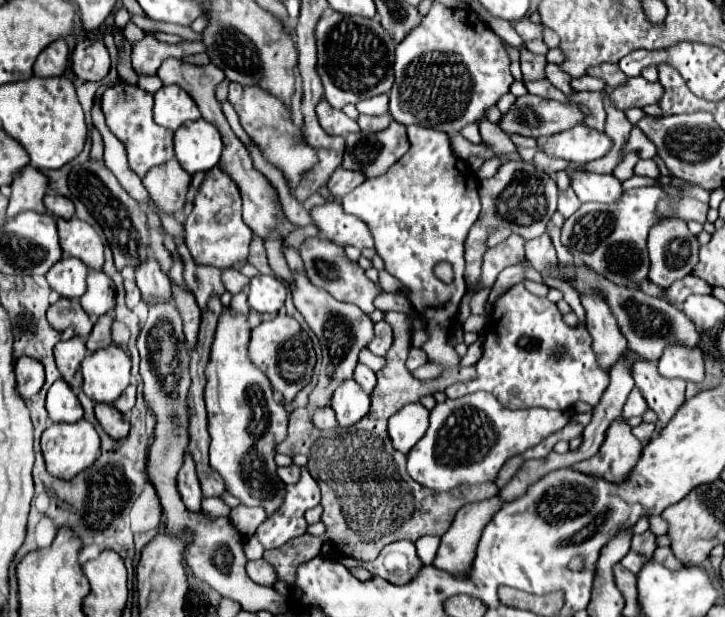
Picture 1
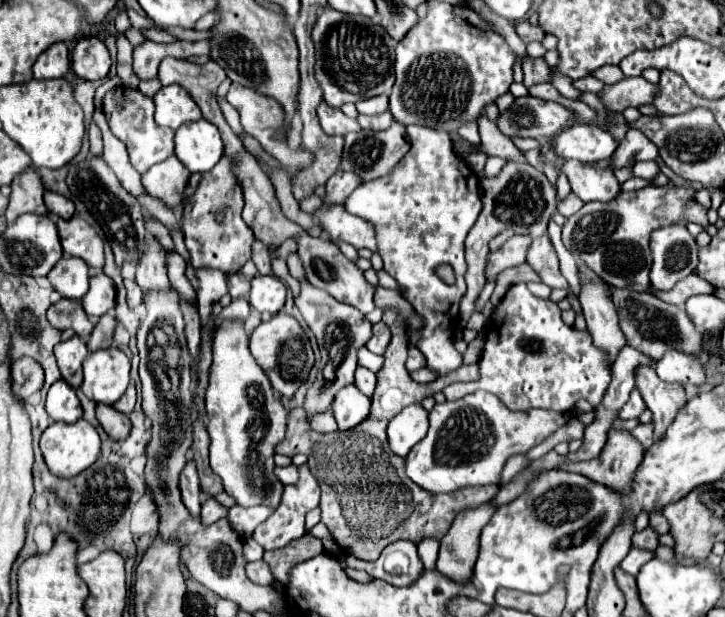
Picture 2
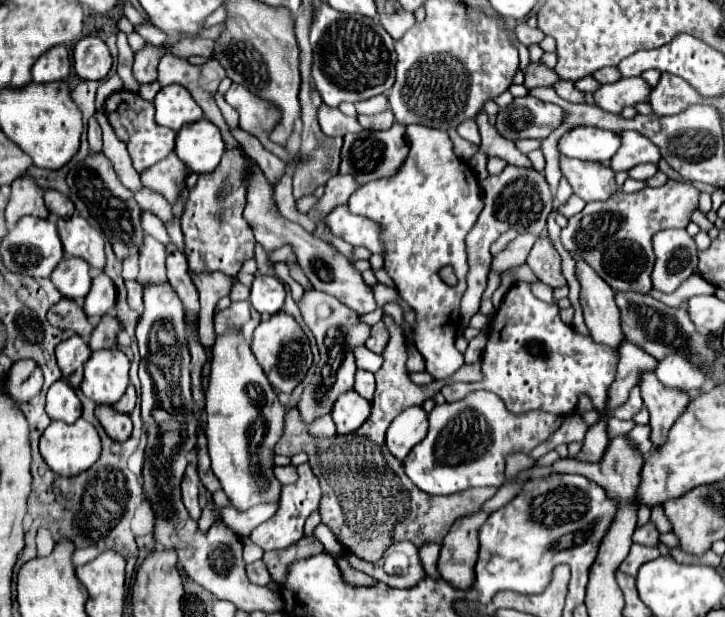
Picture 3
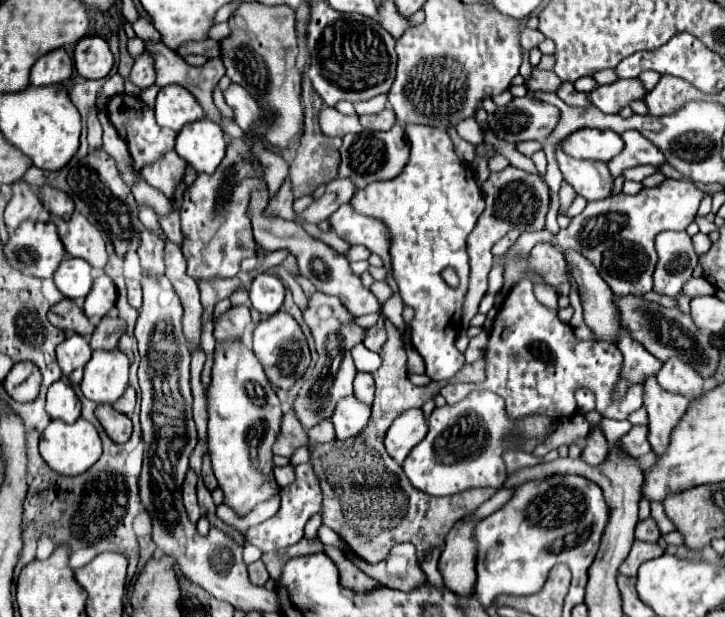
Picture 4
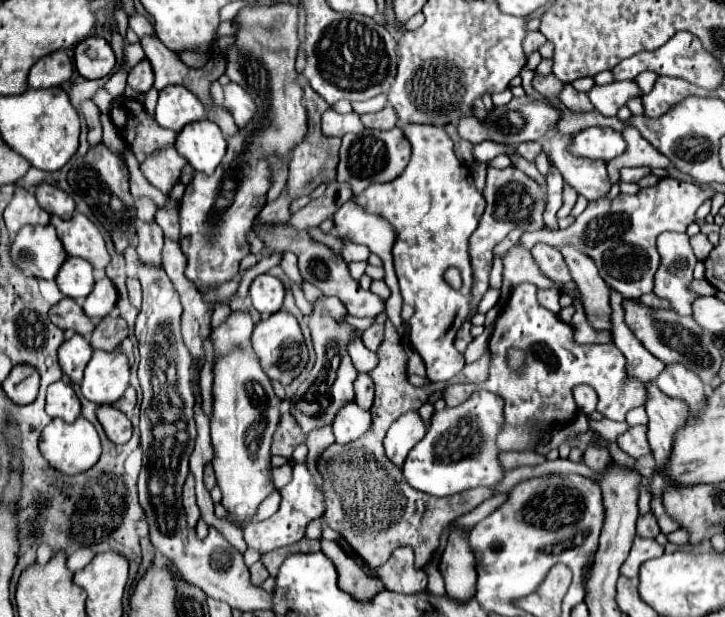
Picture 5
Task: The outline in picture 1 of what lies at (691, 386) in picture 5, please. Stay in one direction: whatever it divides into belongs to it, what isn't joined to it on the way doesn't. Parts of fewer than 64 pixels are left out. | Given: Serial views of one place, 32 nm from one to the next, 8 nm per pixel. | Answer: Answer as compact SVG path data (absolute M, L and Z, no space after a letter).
M672 344L662 352L658 370L664 378L682 378L686 382L704 380L704 360L700 348L688 348L684 344Z

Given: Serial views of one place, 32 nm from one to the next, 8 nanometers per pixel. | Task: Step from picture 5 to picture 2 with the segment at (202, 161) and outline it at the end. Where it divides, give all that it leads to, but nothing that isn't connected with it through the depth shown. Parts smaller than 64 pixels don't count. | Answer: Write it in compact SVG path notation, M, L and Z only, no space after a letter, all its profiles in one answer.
M204 118L192 124L184 124L184 128L178 128L174 144L176 158L184 164L184 168L202 174L210 172L224 152L218 128Z

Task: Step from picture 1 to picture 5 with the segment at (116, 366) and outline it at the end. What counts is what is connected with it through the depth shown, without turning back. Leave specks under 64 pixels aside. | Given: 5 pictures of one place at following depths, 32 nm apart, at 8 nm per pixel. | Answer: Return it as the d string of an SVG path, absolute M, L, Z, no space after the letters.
M94 350L86 370L80 390L84 398L100 404L114 404L128 388L130 364L120 350L104 352Z

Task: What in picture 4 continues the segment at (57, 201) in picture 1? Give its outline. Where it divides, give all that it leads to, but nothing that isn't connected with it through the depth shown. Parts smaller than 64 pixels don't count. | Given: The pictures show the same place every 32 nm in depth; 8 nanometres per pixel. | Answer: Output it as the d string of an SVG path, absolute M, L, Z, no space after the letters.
M44 186L42 188L42 194L40 194L42 202L44 202L44 208L50 212L50 214L56 214L64 220L68 220L74 212L74 202L68 194L56 190L56 188L50 188L50 186Z

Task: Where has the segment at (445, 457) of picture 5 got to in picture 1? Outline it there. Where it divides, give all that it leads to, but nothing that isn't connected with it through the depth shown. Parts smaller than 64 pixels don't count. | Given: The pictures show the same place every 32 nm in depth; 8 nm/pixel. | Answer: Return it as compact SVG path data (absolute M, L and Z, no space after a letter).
M486 392L446 400L436 404L430 412L430 426L426 434L408 452L408 474L422 486L436 492L452 490L460 484L494 482L498 470L508 458L522 454L546 436L558 432L568 424L568 418L568 412L546 408L510 410Z

